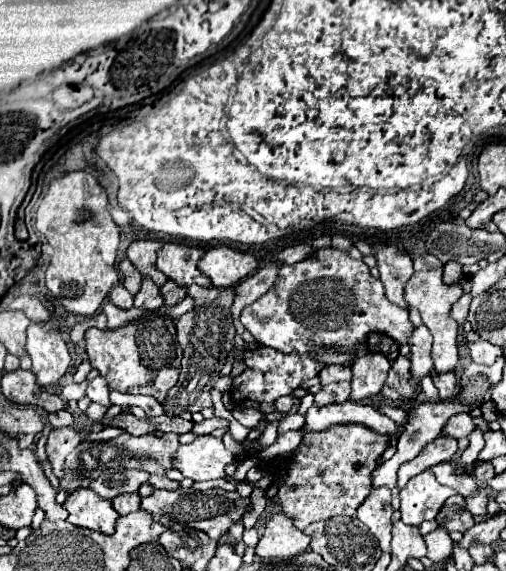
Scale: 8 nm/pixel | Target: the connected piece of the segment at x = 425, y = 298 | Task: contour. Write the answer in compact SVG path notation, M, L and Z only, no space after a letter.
M441 267L429 269L429 271L415 271L405 287L407 305L419 309L423 323L429 327L429 331L433 335L433 365L435 365L437 373L453 371L459 361L459 355L457 355L457 329L459 329L459 325L451 317L451 307L461 295L463 295L463 287L459 283L453 283L453 285L443 283L443 269Z

